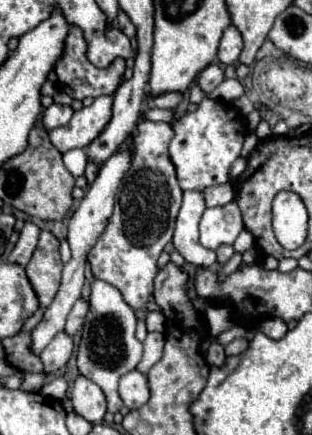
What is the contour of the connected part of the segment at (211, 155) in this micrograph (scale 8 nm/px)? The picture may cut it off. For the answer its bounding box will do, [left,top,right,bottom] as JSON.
[168,98,246,190]

